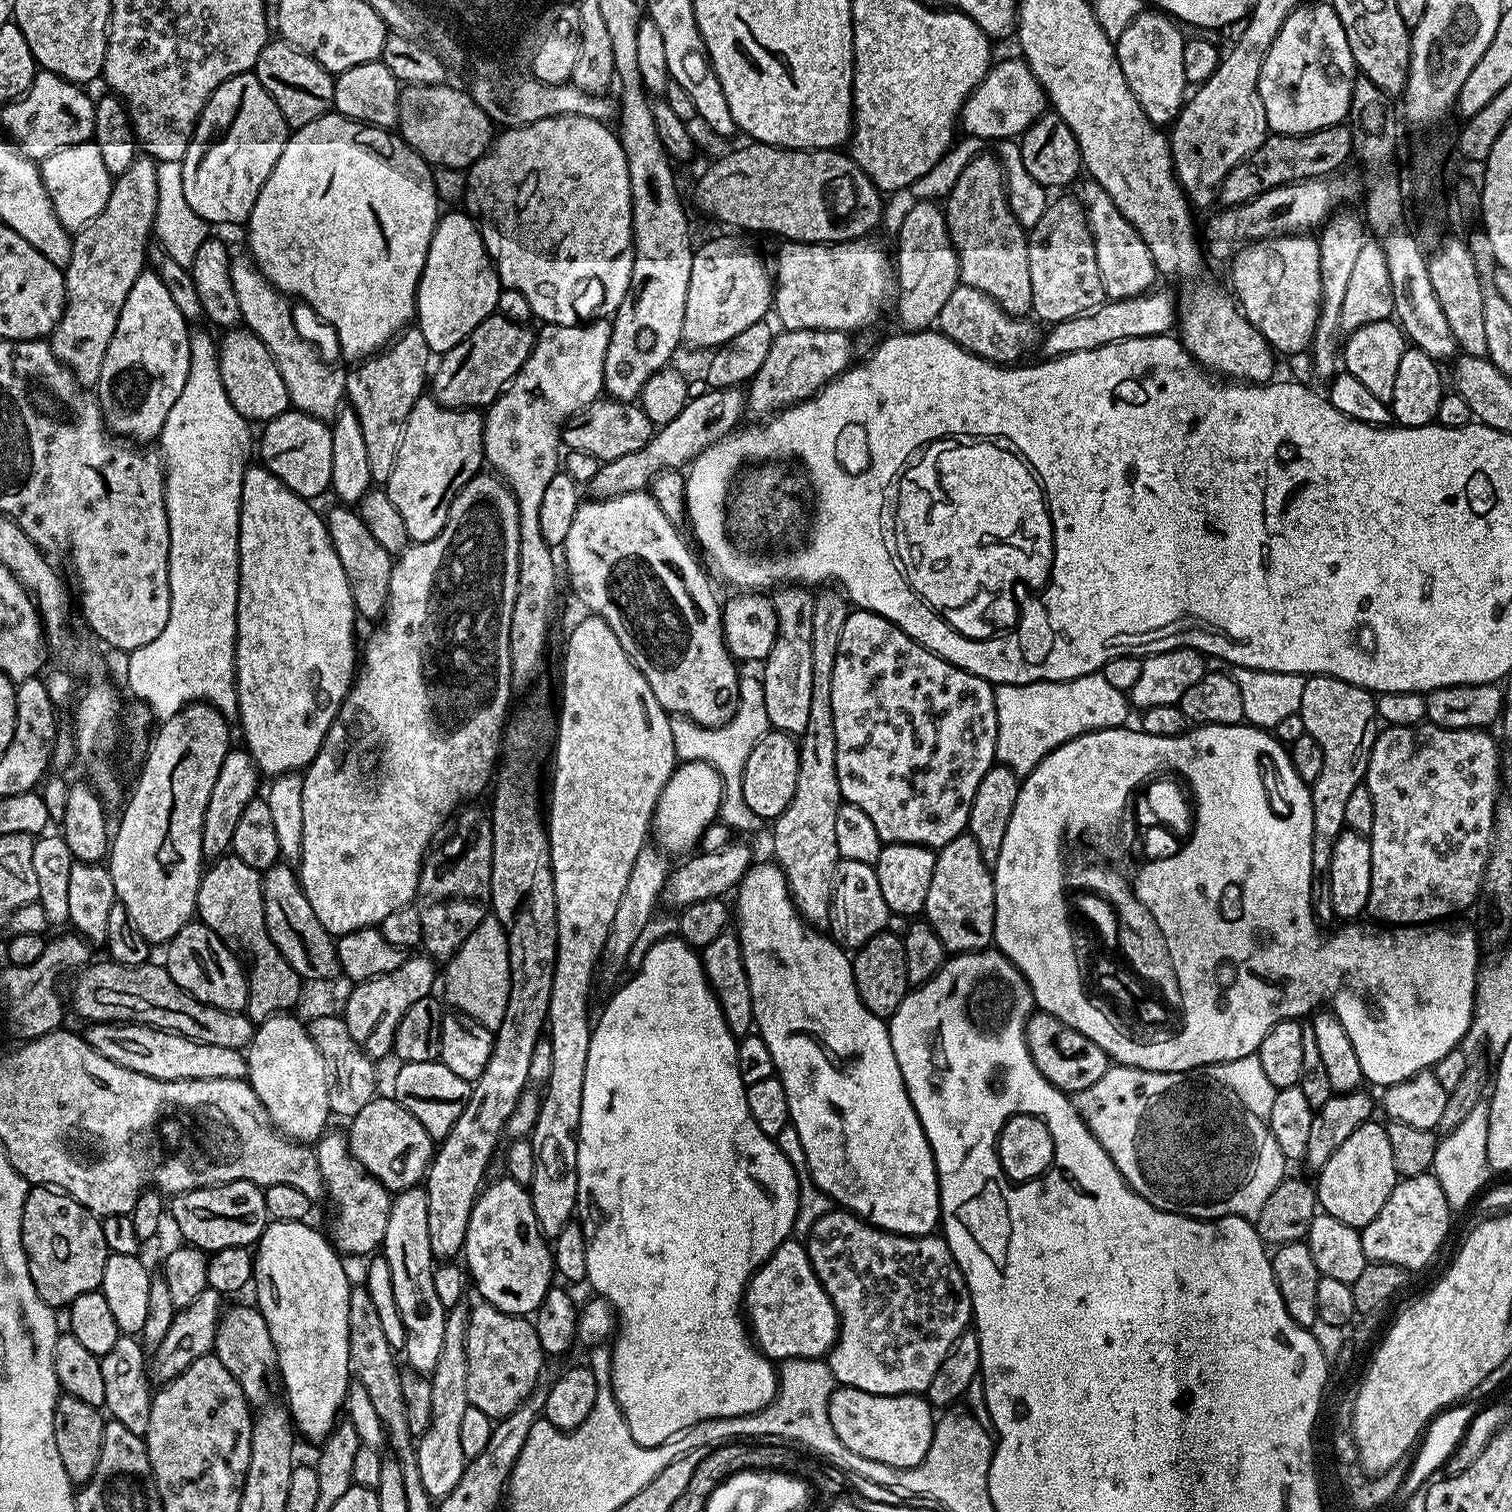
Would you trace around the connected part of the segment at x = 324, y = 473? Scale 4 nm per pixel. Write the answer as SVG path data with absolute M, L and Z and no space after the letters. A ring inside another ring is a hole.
M289 410L263 425L264 433L258 436L259 463L274 478L278 478L294 494L305 498L320 496L329 491L332 482L332 430L325 421L305 412Z

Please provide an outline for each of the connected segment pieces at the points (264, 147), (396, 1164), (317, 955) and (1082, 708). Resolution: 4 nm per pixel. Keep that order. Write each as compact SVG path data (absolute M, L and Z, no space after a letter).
M243 72L240 76L222 82L222 86L210 94L182 161L182 187L186 193L186 202L190 202L194 214L198 214L210 226L243 225L254 210L254 202L266 178L270 178L270 170L274 170L289 135L290 129L282 110L278 110L266 86L262 86L262 82L258 82L252 72Z
M376 1095L370 1102L366 1102L366 1106L362 1106L362 1110L358 1110L358 1114L351 1116L349 1124L352 1125L346 1128L346 1135L348 1149L352 1152L352 1157L371 1176L378 1178L378 1182L382 1182L382 1186L386 1186L389 1192L395 1194L410 1190L417 1187L427 1176L428 1165L431 1164L434 1155L432 1136L426 1134L426 1126L422 1126L422 1122L418 1122L418 1118L414 1118L414 1114L410 1114L410 1110L406 1110L406 1106L402 1106L391 1095Z
M277 862L274 867L262 873L260 881L266 914L266 930L274 946L278 946L282 958L286 958L290 966L294 966L301 981L335 977L340 972L336 940L325 930L322 922L314 918L314 910L310 910L310 902L306 902L306 894L300 885L297 871L287 863Z
M1092 672L1073 680L1043 680L1033 684L998 684L996 694L996 713L998 714L998 738L996 739L996 759L1005 764L1018 777L1025 777L1035 770L1038 762L1046 758L1058 746L1070 742L1087 732L1099 728L1118 728L1129 723L1130 700L1125 693L1114 690L1110 682L1100 672Z

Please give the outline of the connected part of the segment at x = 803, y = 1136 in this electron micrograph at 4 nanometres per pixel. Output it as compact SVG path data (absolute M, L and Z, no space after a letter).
M753 863L735 889L735 896L734 931L740 938L742 958L750 982L750 994L754 1002L754 1018L756 1019L754 1028L764 1039L766 1046L770 1046L770 1058L774 1058L776 1067L775 1075L779 1076L782 1086L786 1086L786 1102L790 1102L788 1115L790 1126L798 1130L798 1138L802 1141L802 1151L806 1154L806 1166L812 1183L828 1197L833 1205L839 1206L843 1211L851 1212L854 1216L859 1216L861 1220L880 1228L883 1232L893 1232L899 1236L933 1235L940 1224L940 1187L934 1154L922 1130L922 1122L918 1122L918 1114L908 1097L902 1070L898 1070L898 1058L894 1058L894 1046L890 1046L887 1023L870 1010L866 1010L866 1006L860 1001L849 953L841 948L831 935L817 930L800 915L795 902L792 901L784 871L777 863Z

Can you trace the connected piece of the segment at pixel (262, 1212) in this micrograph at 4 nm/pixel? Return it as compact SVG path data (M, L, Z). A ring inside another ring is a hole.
M245 1180L175 1193L170 1200L170 1220L171 1216L177 1230L184 1235L183 1243L200 1248L205 1254L226 1250L230 1246L248 1248L255 1245L270 1223L264 1189Z

